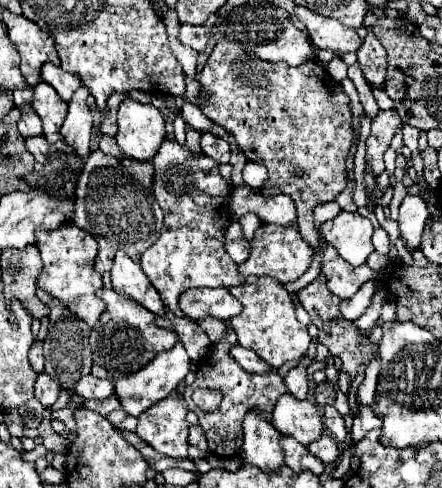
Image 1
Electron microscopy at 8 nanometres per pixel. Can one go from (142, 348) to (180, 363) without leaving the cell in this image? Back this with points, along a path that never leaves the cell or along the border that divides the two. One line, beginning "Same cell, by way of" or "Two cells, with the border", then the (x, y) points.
Two cells, with the border (131, 374), (144, 368), (160, 352), (170, 351), (179, 343)

